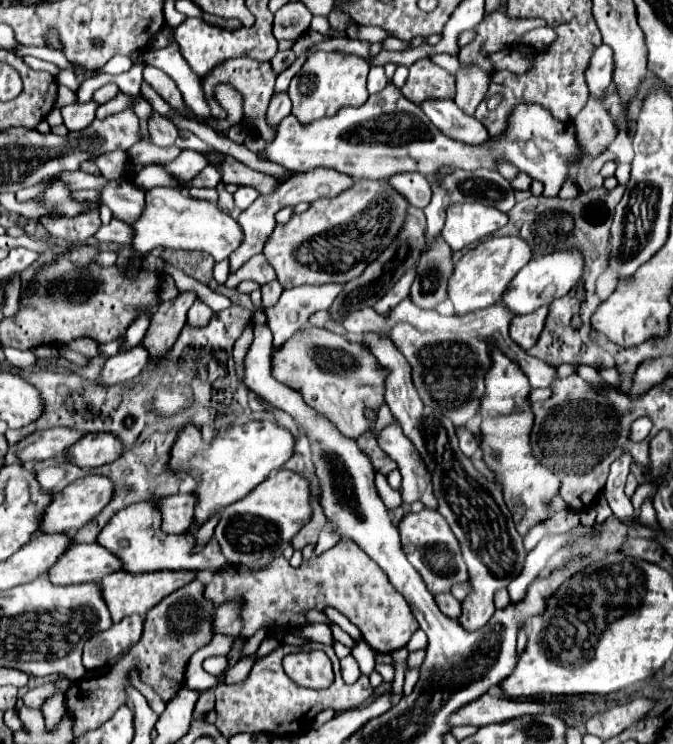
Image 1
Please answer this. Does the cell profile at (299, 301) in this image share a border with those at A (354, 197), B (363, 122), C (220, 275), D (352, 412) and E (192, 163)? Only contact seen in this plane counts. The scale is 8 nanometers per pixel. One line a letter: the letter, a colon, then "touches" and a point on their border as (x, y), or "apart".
A: touches (313, 285)
B: apart
C: apart
D: touches (290, 338)
E: apart

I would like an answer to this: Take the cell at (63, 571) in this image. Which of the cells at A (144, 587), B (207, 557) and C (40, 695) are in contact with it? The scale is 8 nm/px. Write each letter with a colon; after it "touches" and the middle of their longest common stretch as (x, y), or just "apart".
A: touches (108, 574)
B: touches (111, 552)
C: apart

